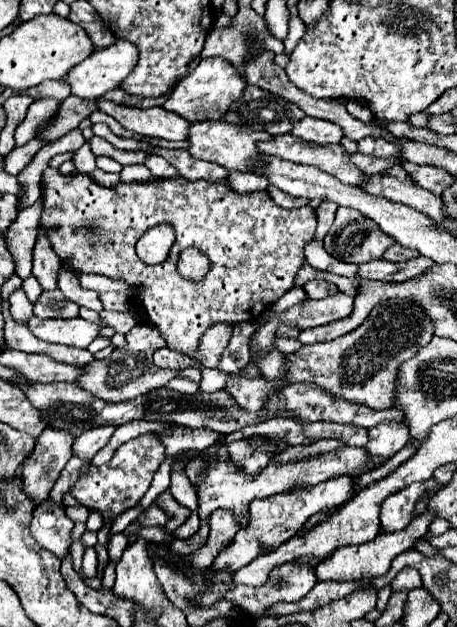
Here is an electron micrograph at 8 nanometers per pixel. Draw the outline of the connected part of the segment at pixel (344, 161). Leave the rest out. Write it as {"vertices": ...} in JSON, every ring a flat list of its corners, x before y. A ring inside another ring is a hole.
{"vertices":[[274,135,270,141,260,141,256,147,264,155,276,155,292,163,318,167,346,185,360,185,366,181,366,175,350,163,350,155,342,145,312,145,300,141,300,137]]}

